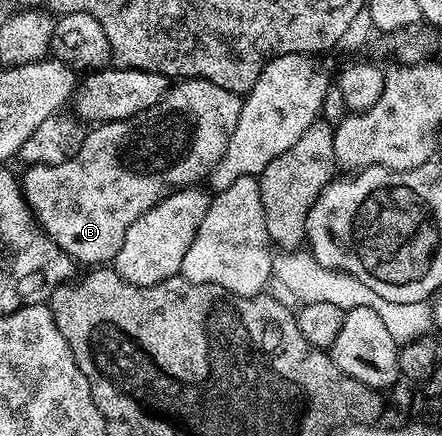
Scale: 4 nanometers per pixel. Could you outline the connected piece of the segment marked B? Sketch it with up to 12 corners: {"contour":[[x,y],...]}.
{"contour":[[180,80],[23,196],[76,263],[210,174],[243,97]]}

